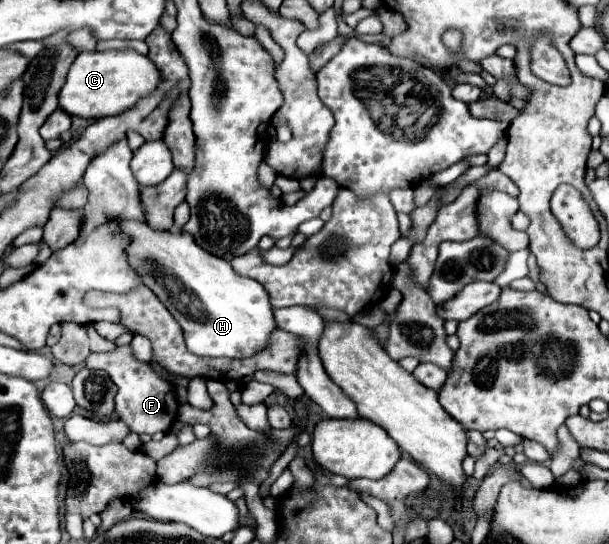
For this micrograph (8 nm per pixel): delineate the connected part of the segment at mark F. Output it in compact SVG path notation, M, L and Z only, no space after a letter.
M123 345L123 347L115 347L113 351L105 351L105 353L91 353L85 359L85 367L87 369L103 369L109 373L109 377L113 379L113 383L119 387L119 393L115 397L115 413L119 417L119 421L123 421L133 433L157 433L163 431L167 433L169 427L175 423L177 419L177 395L175 395L175 385L171 381L167 381L163 375L159 375L149 363L139 361L133 355L131 345Z

